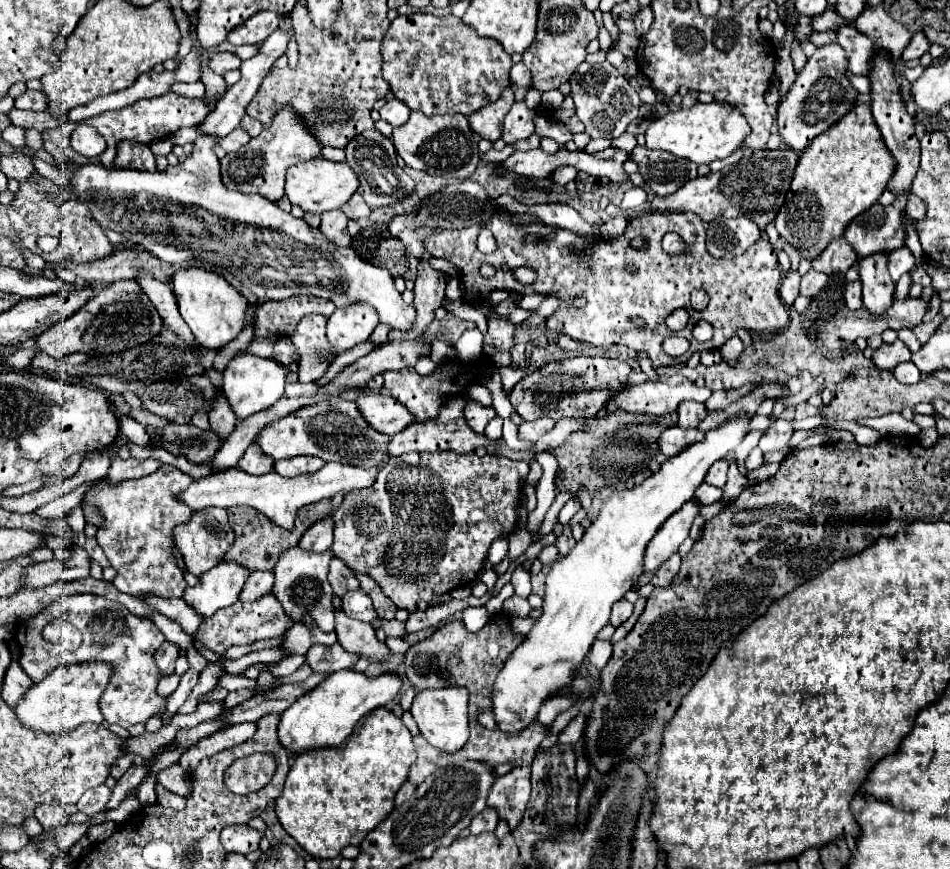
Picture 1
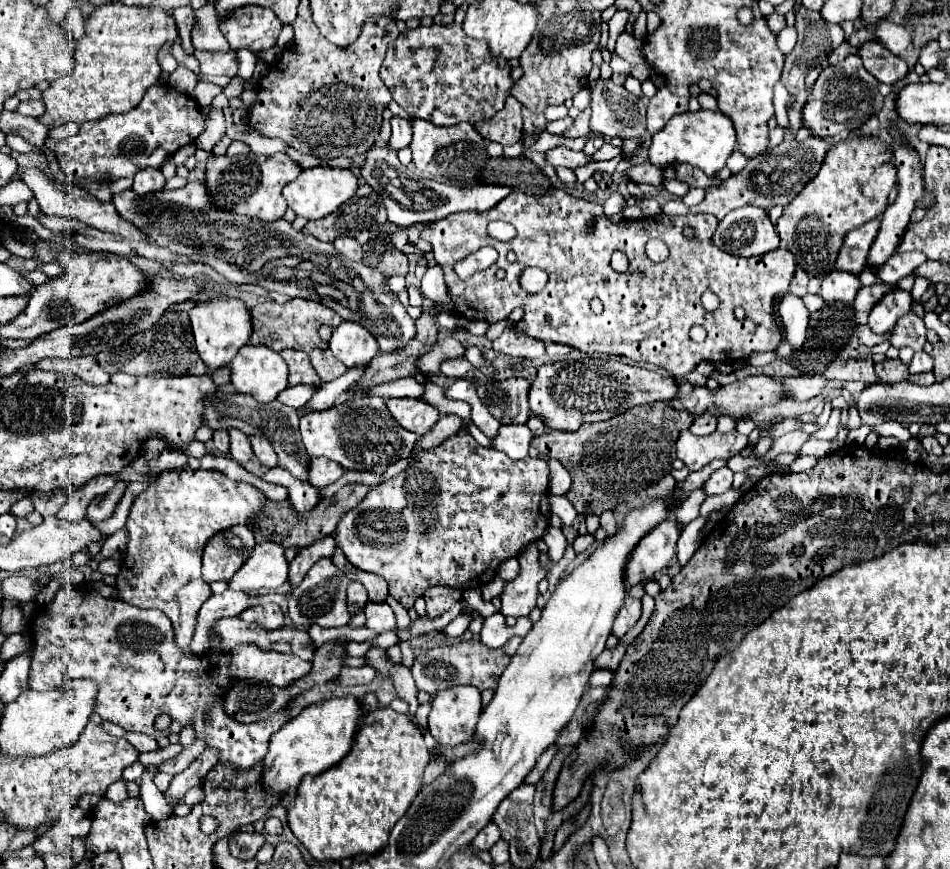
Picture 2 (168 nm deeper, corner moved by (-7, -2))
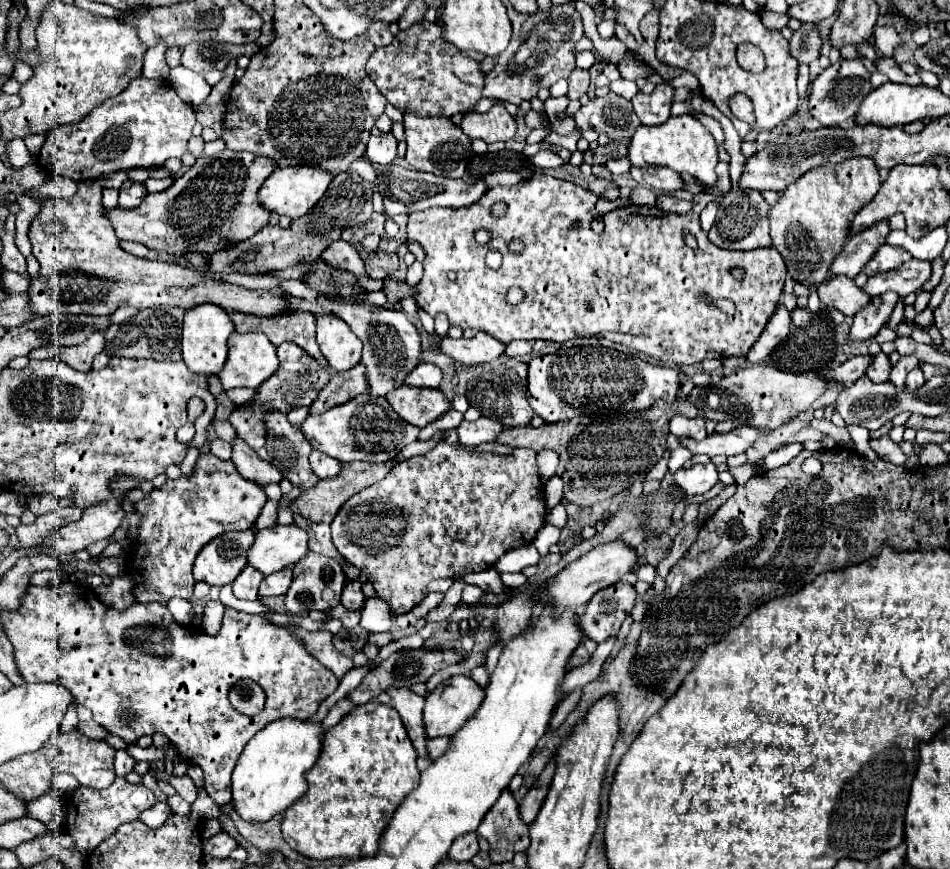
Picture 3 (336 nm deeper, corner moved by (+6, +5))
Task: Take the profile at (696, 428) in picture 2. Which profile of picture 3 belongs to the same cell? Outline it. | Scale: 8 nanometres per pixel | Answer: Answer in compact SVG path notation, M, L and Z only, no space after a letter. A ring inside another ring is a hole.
M673 416L671 420L671 434L677 438L695 438L703 440L705 434L705 420L703 418L683 418L683 416Z

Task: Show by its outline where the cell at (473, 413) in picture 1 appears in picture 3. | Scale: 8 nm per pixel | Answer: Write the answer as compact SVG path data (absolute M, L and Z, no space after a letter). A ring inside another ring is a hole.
M511 358L501 362L497 368L491 368L487 372L481 372L479 376L471 378L467 382L467 392L465 392L469 404L481 410L483 416L489 416L505 426L527 426L529 420L533 418L533 410L527 402L527 364Z

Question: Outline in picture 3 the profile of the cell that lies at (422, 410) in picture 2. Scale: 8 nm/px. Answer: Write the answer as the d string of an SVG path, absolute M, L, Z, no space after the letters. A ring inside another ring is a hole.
M401 386L385 396L391 408L409 424L423 428L449 410L449 402L441 390Z

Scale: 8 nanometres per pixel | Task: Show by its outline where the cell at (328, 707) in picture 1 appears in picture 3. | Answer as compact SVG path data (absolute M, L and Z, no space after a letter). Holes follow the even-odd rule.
M281 718L253 736L233 770L233 806L243 820L267 822L307 792L305 774L321 754L323 734L321 722Z

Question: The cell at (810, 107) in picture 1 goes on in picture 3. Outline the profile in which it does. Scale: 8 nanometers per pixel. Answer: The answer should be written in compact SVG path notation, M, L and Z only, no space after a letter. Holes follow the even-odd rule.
M839 60L837 64L831 64L825 68L813 82L809 92L809 112L813 118L817 118L823 126L839 126L841 122L853 118L853 112L857 112L857 106L861 100L871 92L869 84L869 72L863 66L861 60Z

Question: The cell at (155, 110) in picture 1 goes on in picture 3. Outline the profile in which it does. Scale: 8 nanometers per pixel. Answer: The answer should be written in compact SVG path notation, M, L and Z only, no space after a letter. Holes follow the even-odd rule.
M139 76L129 82L125 92L115 98L105 100L105 104L97 106L81 124L65 124L61 128L53 128L47 134L47 140L39 152L39 166L47 174L61 174L71 180L97 180L109 172L117 170L133 170L133 168L149 168L163 166L169 158L181 158L187 152L187 140L191 138L191 130L195 126L195 110L191 104L183 102L173 86L167 80L149 80Z

